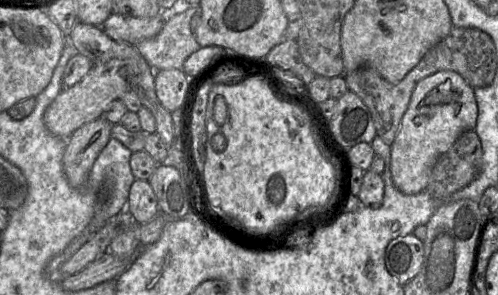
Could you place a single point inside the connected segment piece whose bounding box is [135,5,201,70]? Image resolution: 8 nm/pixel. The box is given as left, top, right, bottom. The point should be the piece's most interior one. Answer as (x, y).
(169, 49)

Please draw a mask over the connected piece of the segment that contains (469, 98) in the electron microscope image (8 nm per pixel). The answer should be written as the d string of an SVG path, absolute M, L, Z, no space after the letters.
M439 71L419 81L391 145L390 170L395 187L406 195L425 191L438 158L460 135L475 129L477 116L474 90L458 73Z

